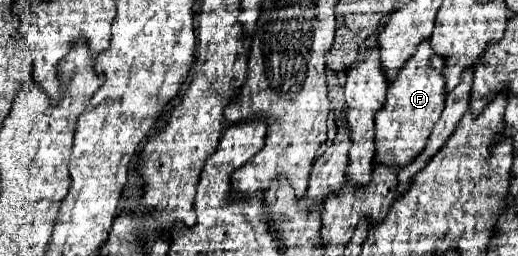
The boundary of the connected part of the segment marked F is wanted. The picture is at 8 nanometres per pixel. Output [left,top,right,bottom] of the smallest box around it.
[374,41,444,167]

